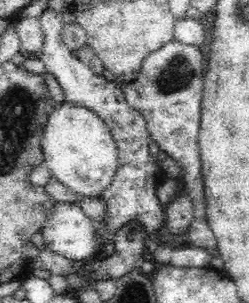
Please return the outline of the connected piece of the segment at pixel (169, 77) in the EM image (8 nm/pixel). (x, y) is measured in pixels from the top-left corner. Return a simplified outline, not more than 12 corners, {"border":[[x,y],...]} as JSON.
{"border":[[172,40],[150,54],[126,102],[180,168],[194,220],[214,250],[200,160],[204,56]]}

